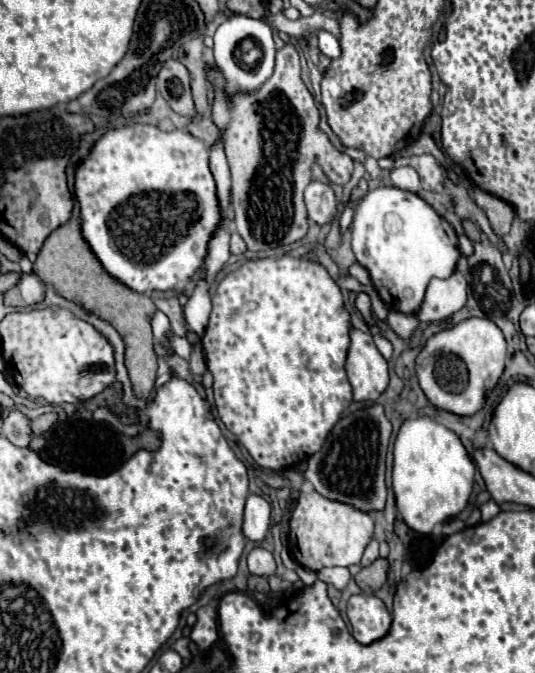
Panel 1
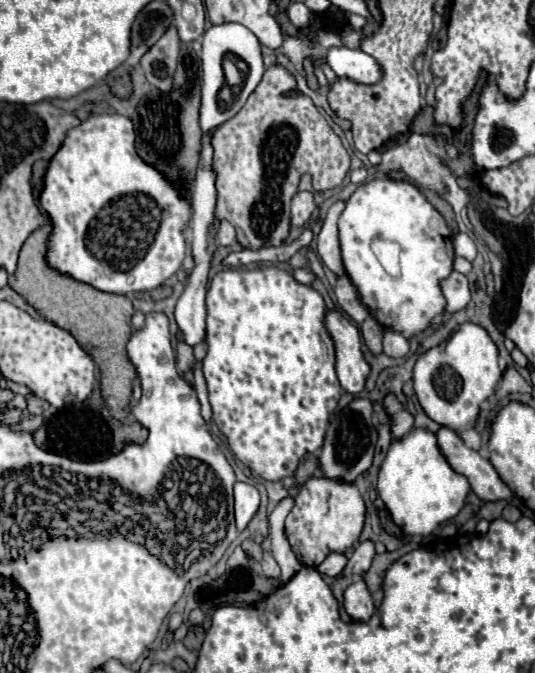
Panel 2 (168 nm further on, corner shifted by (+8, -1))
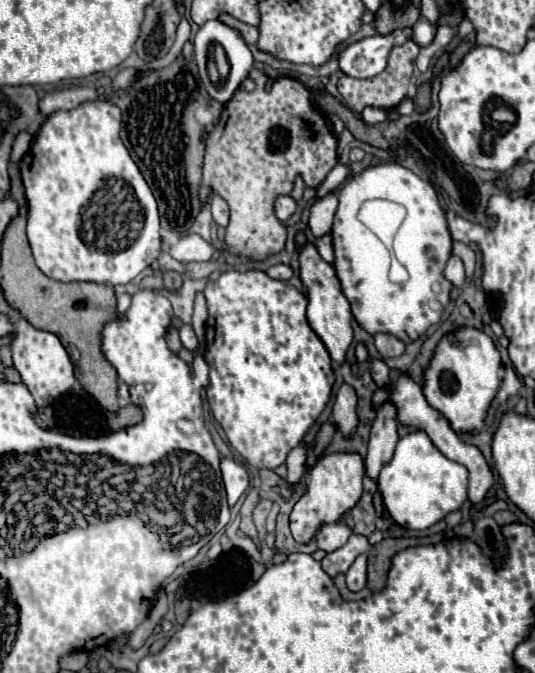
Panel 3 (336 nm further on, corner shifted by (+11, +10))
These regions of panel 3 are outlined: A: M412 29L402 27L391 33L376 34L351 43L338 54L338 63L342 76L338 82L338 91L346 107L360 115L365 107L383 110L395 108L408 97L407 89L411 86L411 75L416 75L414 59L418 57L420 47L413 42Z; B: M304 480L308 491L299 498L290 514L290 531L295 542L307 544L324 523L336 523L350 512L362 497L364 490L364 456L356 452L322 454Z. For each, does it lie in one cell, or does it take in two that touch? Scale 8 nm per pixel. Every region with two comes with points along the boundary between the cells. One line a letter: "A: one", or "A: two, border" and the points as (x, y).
A: two, border (410, 38), (390, 51), (384, 69), (377, 74), (366, 78), (343, 74)
B: one

